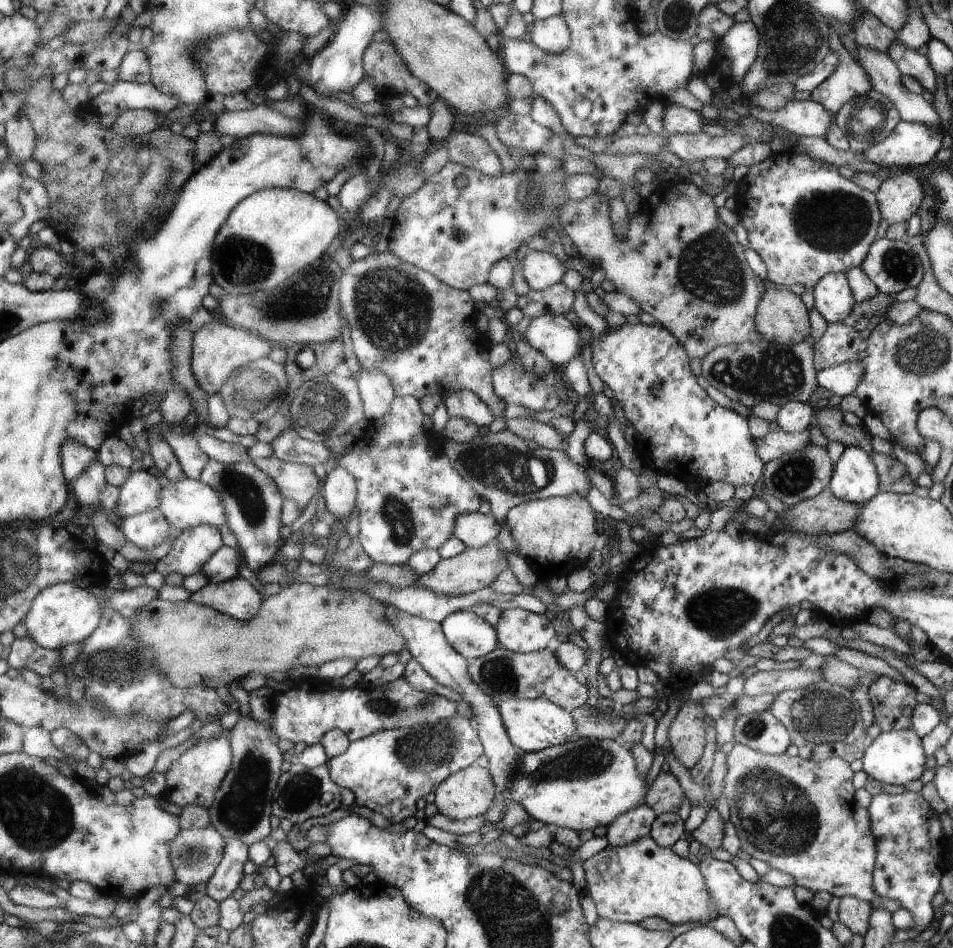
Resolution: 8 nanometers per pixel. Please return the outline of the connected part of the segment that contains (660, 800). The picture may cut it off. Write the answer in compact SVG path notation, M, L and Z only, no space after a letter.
M665 771L657 775L652 782L651 790L645 797L647 802L645 805L651 808L657 816L662 813L678 813L684 795L678 779Z

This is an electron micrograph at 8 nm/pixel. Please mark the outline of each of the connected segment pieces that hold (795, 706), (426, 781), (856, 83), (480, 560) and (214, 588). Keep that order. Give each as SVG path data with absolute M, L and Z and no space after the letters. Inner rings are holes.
M822 680L804 688L788 689L772 701L769 711L788 730L800 758L816 763L832 757L849 763L863 758L868 746L867 733L862 726L860 705L846 687Z
M456 713L451 719L438 723L415 724L411 727L386 729L370 736L351 741L349 749L327 761L330 778L340 787L348 788L355 794L354 804L366 806L372 812L379 812L393 824L402 823L417 812L416 801L434 792L439 784L455 772L470 767L485 754L474 723Z
M831 31L829 47L839 56L839 67L812 91L811 98L829 113L836 114L852 98L868 94L873 86L864 67L850 56L837 34Z
M496 541L480 548L467 547L464 552L452 558L440 559L440 562L430 572L424 573L416 583L436 594L449 597L474 592L484 587L490 588L500 574L507 570L506 558L506 553L498 548Z
M243 577L210 583L189 595L189 600L193 603L212 607L239 621L247 621L258 615L263 599L264 597Z

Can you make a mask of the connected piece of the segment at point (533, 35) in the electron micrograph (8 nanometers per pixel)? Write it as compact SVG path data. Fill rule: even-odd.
M562 15L536 19L530 31L530 40L547 53L561 53L571 44L571 29Z

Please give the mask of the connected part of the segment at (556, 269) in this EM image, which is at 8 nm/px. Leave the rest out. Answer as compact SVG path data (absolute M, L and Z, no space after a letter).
M529 250L524 260L521 261L522 274L528 283L532 295L538 295L552 284L562 282L564 267L556 255L550 252Z

